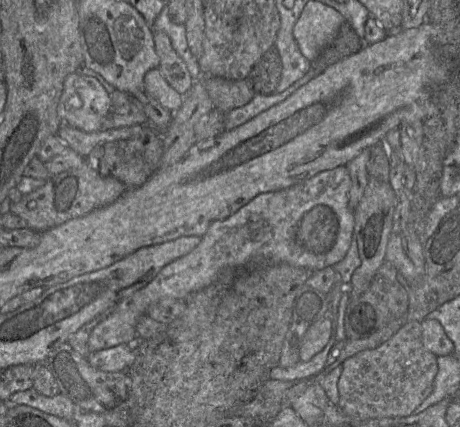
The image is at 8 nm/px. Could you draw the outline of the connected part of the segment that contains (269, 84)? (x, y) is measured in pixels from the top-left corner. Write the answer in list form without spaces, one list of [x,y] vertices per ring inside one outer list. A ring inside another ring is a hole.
[[[275,47],[269,49],[255,63],[247,80],[251,84],[255,94],[275,94],[275,89],[280,81],[282,64]]]

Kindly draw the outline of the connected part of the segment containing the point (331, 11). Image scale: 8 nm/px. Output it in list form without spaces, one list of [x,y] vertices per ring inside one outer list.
[[[308,1],[293,28],[293,36],[304,57],[313,62],[335,39],[344,17],[334,8]]]

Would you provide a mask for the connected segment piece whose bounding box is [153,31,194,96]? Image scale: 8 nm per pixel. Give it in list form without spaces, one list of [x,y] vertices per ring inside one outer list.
[[[154,31],[155,50],[159,56],[160,64],[158,66],[161,74],[180,95],[186,96],[193,84],[185,62],[174,50],[169,36],[162,31]]]

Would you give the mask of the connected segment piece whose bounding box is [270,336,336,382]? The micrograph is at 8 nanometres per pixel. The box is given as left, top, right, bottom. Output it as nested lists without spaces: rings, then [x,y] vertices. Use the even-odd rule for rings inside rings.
[[[331,336],[328,344],[311,360],[307,362],[301,361],[288,368],[283,368],[278,365],[270,371],[270,378],[281,381],[297,382],[316,376],[324,369],[328,354],[335,343],[335,336]]]

